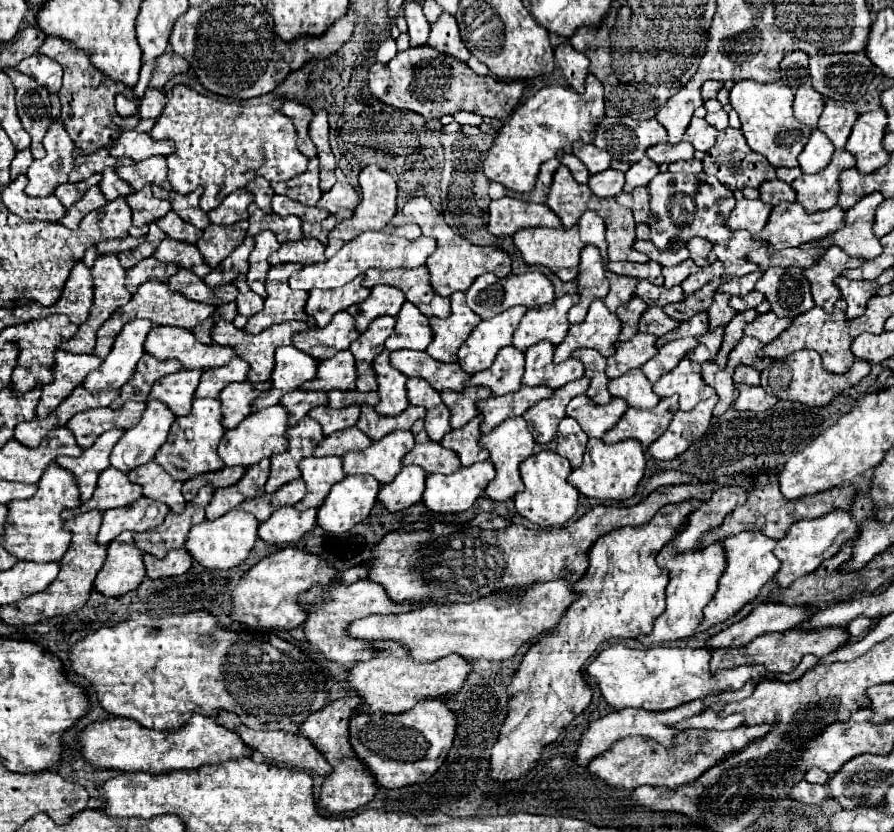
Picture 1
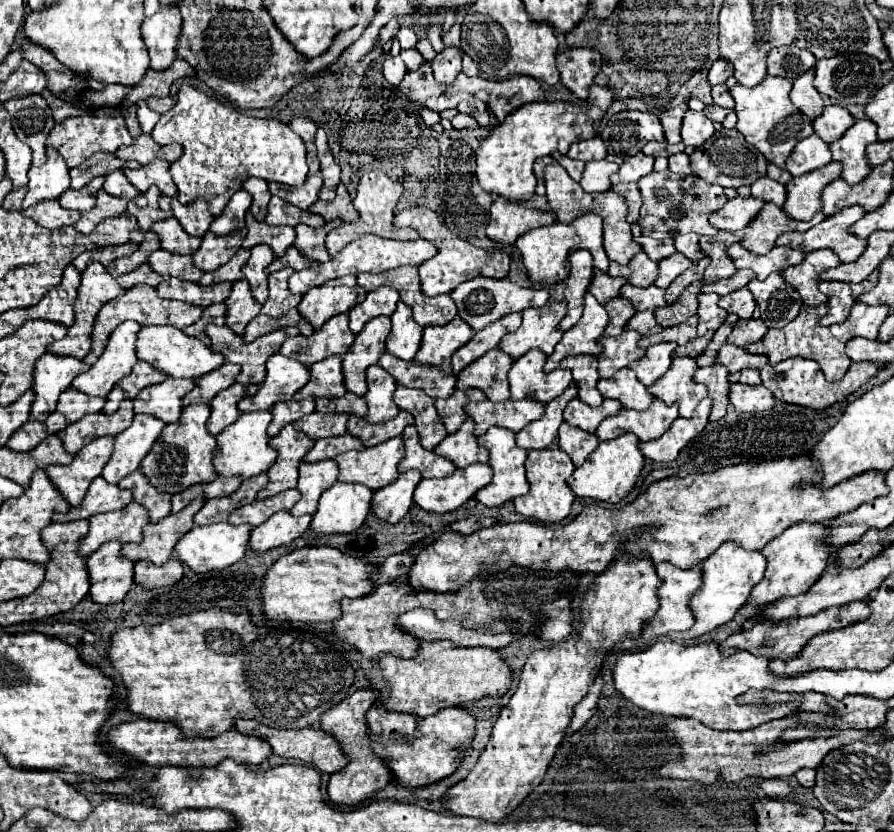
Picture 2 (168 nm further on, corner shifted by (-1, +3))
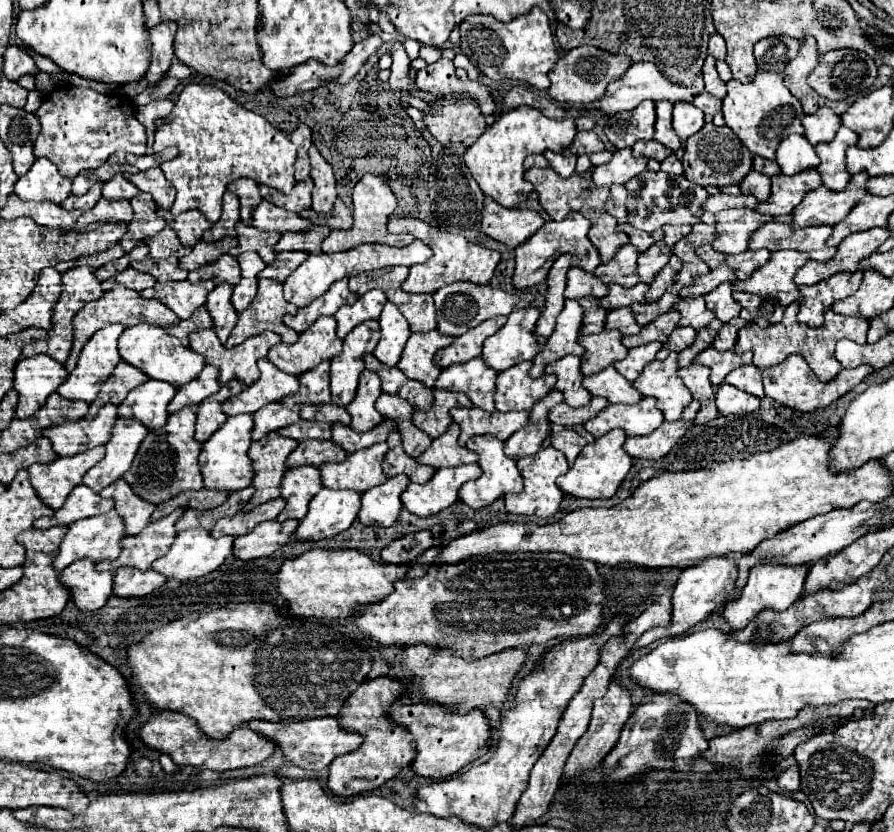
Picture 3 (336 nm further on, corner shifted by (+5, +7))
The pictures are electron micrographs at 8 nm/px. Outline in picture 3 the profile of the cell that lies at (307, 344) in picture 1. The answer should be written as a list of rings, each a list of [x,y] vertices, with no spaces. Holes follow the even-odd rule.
[[[321,316],[307,328],[307,332],[299,334],[295,344],[279,342],[269,350],[267,358],[277,368],[299,376],[305,370],[315,368],[317,362],[331,360],[343,350],[343,340],[337,338],[335,326],[335,316]]]

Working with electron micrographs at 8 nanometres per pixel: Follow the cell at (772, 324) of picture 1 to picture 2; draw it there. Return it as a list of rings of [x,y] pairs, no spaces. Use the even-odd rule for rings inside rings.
[[[739,320],[733,328],[733,332],[729,334],[727,342],[735,344],[735,346],[741,346],[741,348],[747,348],[749,344],[753,342],[759,342],[767,332],[767,326],[761,322],[761,320]]]

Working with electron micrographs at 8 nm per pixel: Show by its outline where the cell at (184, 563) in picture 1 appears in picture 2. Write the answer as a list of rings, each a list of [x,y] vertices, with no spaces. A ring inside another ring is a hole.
[[[173,558],[167,560],[163,566],[155,566],[151,562],[135,562],[135,584],[141,586],[143,590],[153,590],[153,588],[163,588],[179,582],[183,576],[183,564],[175,562]]]

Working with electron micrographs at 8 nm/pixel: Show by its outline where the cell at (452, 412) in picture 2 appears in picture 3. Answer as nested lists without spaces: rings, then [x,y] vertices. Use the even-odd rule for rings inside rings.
[[[431,406],[429,410],[415,410],[413,422],[423,432],[427,432],[431,438],[439,438],[441,434],[445,434],[445,430],[453,422],[453,418],[449,414],[449,408],[445,408],[445,406]]]

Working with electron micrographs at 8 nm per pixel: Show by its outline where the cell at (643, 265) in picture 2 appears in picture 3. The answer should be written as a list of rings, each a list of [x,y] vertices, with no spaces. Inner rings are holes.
[[[627,244],[615,254],[611,262],[599,264],[595,274],[605,284],[621,284],[625,288],[631,288],[639,282],[637,258],[639,258],[637,248],[633,244]]]

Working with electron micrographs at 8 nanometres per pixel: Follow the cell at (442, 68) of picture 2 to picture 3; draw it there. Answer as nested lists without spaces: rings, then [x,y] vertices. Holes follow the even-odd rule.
[[[439,58],[437,62],[425,66],[423,70],[417,72],[417,78],[415,78],[415,84],[423,90],[423,92],[429,92],[437,98],[445,98],[453,92],[467,92],[467,94],[477,94],[479,90],[479,84],[467,84],[467,82],[461,82],[457,76],[455,76],[455,66],[453,66],[453,60],[447,60],[447,58]]]

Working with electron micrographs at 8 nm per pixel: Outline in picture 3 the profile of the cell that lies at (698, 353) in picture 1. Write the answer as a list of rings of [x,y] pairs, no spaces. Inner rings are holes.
[[[677,328],[677,330],[673,330],[673,334],[667,340],[667,348],[675,350],[675,352],[681,352],[683,348],[691,346],[695,342],[695,338],[697,338],[697,330],[693,330],[693,328]]]

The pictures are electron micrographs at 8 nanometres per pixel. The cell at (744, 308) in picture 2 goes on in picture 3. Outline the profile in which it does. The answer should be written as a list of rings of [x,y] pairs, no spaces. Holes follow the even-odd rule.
[[[725,282],[717,290],[705,294],[707,308],[711,312],[715,312],[715,318],[719,318],[723,324],[729,322],[731,318],[737,318],[741,312],[741,304],[737,300],[733,300],[731,292],[733,292],[733,284]]]

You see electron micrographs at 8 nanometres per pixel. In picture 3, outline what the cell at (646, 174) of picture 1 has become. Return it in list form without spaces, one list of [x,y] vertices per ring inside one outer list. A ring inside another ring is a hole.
[[[623,148],[613,154],[611,162],[601,164],[593,170],[593,182],[597,186],[625,184],[643,170],[647,170],[647,158],[635,158],[631,154],[631,148]]]

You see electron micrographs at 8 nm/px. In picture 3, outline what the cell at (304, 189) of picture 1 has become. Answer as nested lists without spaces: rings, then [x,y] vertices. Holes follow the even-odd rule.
[[[307,178],[305,182],[297,182],[289,194],[281,194],[279,190],[273,190],[269,186],[259,186],[261,196],[275,206],[287,208],[291,212],[301,212],[303,208],[311,206],[311,190],[313,190],[313,180]]]

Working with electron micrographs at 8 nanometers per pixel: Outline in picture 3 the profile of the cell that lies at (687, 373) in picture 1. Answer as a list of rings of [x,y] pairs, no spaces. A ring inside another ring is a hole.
[[[669,352],[667,360],[653,360],[645,366],[633,386],[643,396],[657,398],[657,408],[665,414],[665,420],[677,420],[683,408],[693,400],[689,388],[677,374],[677,352]]]

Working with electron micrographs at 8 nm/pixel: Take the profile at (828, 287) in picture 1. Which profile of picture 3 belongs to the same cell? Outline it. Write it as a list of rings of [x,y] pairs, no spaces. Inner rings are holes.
[[[781,250],[771,256],[771,260],[757,270],[751,278],[743,282],[733,282],[737,290],[749,290],[753,294],[773,294],[779,298],[781,306],[789,306],[797,298],[801,298],[801,292],[797,284],[793,282],[797,270],[809,260],[807,254],[801,254],[797,250]]]

